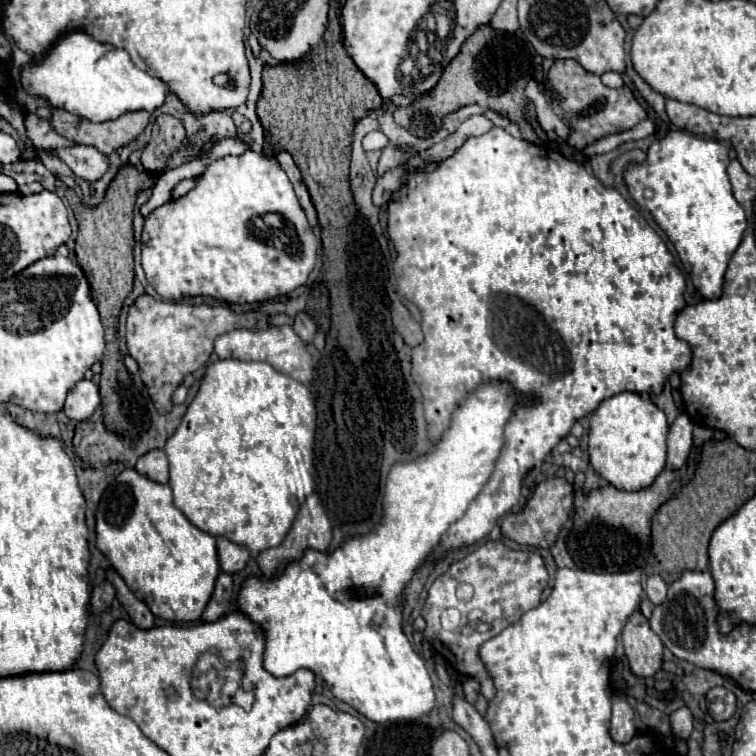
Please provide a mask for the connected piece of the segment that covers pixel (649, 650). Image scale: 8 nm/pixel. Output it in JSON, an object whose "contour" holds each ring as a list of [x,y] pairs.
{"contour":[[[640,609],[626,619],[622,643],[630,661],[630,669],[636,675],[652,677],[662,667],[662,641],[650,629],[648,619],[640,613]]]}

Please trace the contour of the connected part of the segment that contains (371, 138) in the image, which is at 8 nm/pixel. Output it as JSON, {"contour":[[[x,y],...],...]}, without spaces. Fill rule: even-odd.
{"contour":[[[370,131],[370,133],[366,133],[364,139],[362,139],[362,147],[364,147],[366,151],[384,149],[386,143],[388,143],[388,139],[386,139],[386,135],[380,133],[380,131]]]}

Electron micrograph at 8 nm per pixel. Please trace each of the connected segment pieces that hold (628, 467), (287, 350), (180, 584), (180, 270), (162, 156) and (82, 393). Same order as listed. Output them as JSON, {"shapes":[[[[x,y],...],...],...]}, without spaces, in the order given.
{"shapes":[[[[618,393],[604,399],[590,417],[590,465],[610,485],[624,491],[638,491],[648,485],[666,467],[666,435],[668,421],[662,409],[654,401],[638,393]]],[[[268,327],[264,331],[250,331],[250,329],[234,329],[214,341],[214,351],[220,359],[240,359],[240,361],[266,361],[276,371],[290,375],[292,379],[310,385],[312,381],[312,357],[306,351],[306,345],[296,337],[292,327]]],[[[124,469],[104,491],[96,511],[96,547],[112,563],[128,589],[132,589],[132,593],[136,593],[136,597],[140,597],[156,617],[168,621],[198,621],[210,601],[220,573],[216,539],[194,527],[184,513],[174,507],[172,489],[168,485],[152,481],[136,469]]],[[[246,151],[210,163],[194,189],[154,209],[144,221],[140,249],[146,279],[164,299],[204,295],[226,303],[256,303],[304,285],[314,269],[318,243],[278,159]]],[[[158,115],[152,127],[152,139],[142,153],[142,165],[146,171],[160,175],[174,149],[186,145],[186,131],[182,123],[172,115]]],[[[82,379],[80,383],[76,383],[68,397],[66,397],[66,405],[64,405],[64,413],[70,417],[70,419],[76,419],[76,421],[82,421],[82,419],[88,419],[96,407],[100,405],[100,395],[98,395],[98,385],[94,381],[88,381],[88,379]]]]}

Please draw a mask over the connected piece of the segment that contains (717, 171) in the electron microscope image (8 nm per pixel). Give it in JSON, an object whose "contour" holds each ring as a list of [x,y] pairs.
{"contour":[[[676,129],[654,141],[642,163],[628,163],[622,171],[630,195],[654,215],[654,221],[674,243],[694,287],[706,299],[720,297],[724,271],[746,229],[744,209],[734,199],[726,175],[728,161],[724,143]]]}

